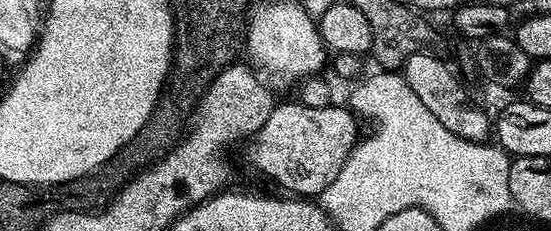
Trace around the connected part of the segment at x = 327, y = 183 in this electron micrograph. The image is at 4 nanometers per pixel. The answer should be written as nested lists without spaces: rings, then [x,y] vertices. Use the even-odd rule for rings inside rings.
[[[289,101],[286,105],[281,103],[274,104],[271,115],[267,115],[267,123],[259,127],[259,131],[253,134],[249,145],[249,161],[265,177],[270,177],[273,181],[278,181],[282,185],[282,190],[296,195],[302,199],[316,198],[324,189],[331,187],[335,180],[335,175],[347,163],[351,151],[356,147],[359,140],[357,133],[357,121],[352,109],[344,104],[330,103],[328,105],[296,105],[295,102]]]

